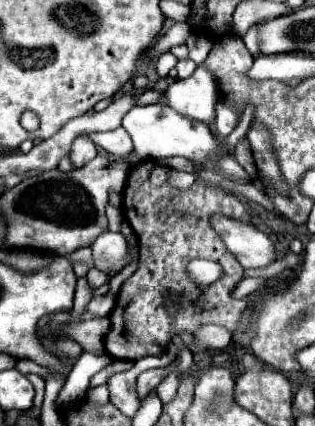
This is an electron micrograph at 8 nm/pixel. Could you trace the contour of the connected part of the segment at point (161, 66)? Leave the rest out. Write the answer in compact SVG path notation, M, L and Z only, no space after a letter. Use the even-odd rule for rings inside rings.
M166 52L166 54L162 54L160 58L158 58L158 62L156 62L156 72L158 72L158 76L168 76L168 72L176 66L176 62L178 62L178 58L172 54L172 52Z

